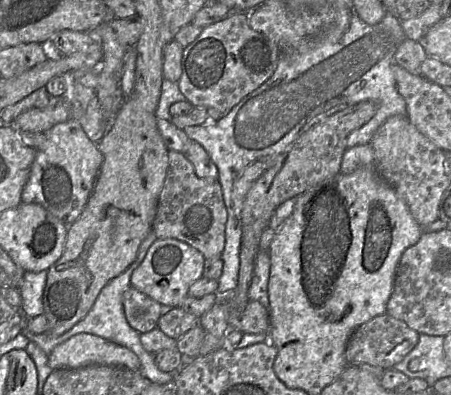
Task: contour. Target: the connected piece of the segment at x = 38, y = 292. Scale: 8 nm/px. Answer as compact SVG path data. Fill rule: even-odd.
M47 270L39 272L25 272L19 291L22 298L21 312L23 313L24 323L28 319L41 315L43 309L43 291L46 284Z

